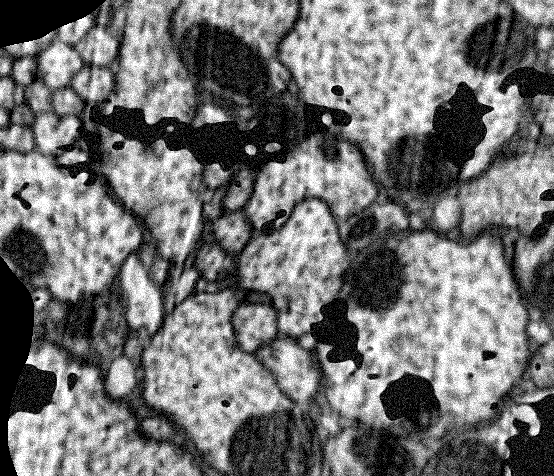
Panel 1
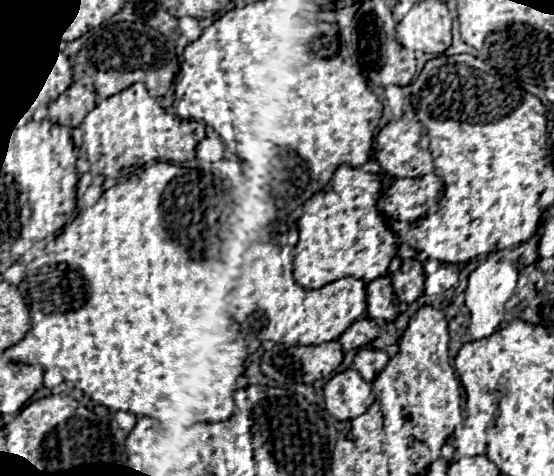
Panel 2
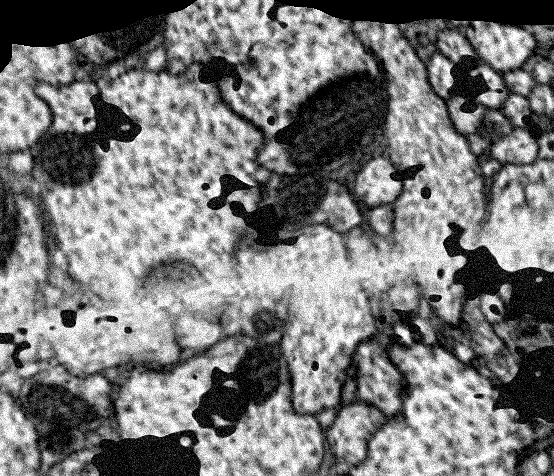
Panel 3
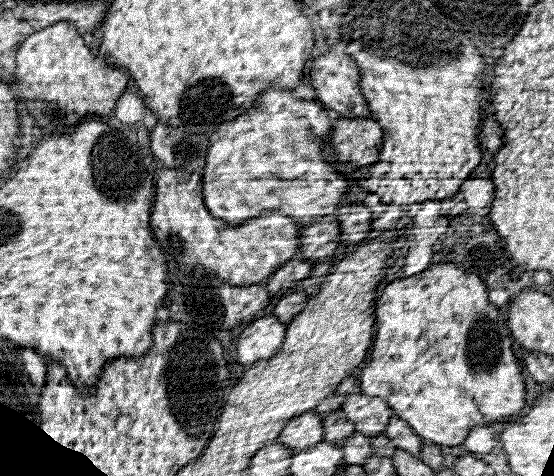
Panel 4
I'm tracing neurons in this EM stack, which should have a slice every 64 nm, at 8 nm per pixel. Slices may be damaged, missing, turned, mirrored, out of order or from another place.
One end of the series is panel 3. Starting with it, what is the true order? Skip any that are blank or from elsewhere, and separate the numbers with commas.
3, 4, 1, 2

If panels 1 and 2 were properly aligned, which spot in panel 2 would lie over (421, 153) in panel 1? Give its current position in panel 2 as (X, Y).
(196, 225)

